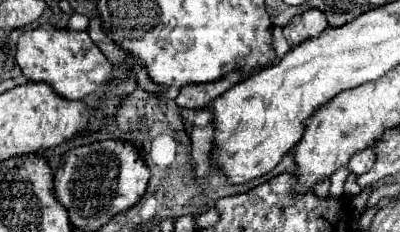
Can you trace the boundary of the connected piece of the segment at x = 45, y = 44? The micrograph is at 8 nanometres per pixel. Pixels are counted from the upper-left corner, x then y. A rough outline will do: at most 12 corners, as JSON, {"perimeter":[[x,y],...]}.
{"perimeter":[[42,24],[20,36],[28,80],[82,100],[114,80],[86,30]]}

